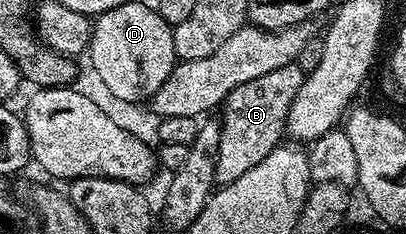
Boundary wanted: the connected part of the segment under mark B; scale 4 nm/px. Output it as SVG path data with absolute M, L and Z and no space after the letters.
M293 62L285 65L285 69L273 69L273 73L257 77L257 81L245 81L245 85L237 85L237 89L227 95L221 104L223 119L221 145L215 166L216 184L237 181L241 173L249 173L253 165L265 161L265 157L269 157L269 153L284 142L289 109L304 78L305 72L300 69L298 62Z

